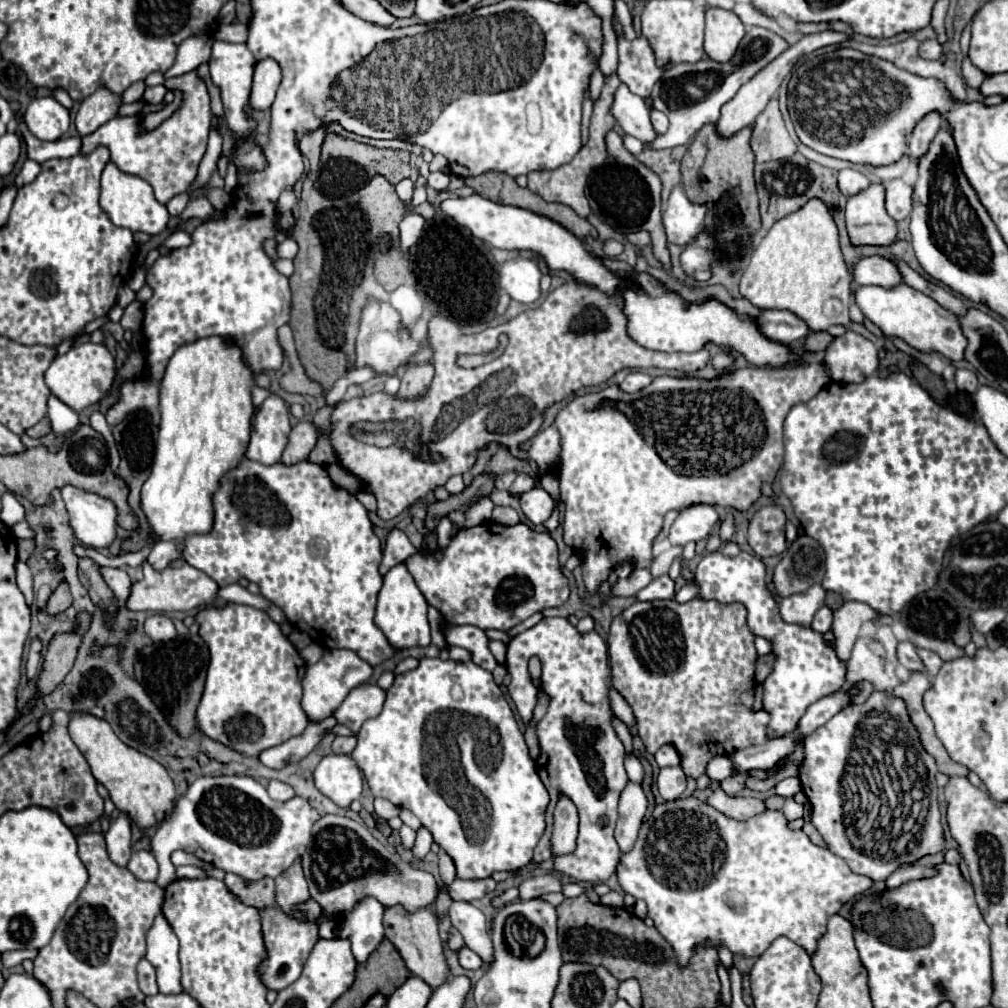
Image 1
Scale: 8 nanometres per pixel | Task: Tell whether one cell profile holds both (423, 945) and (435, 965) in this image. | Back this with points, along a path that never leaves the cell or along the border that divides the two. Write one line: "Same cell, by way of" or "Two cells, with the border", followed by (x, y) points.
Same cell, by way of (426, 956)

